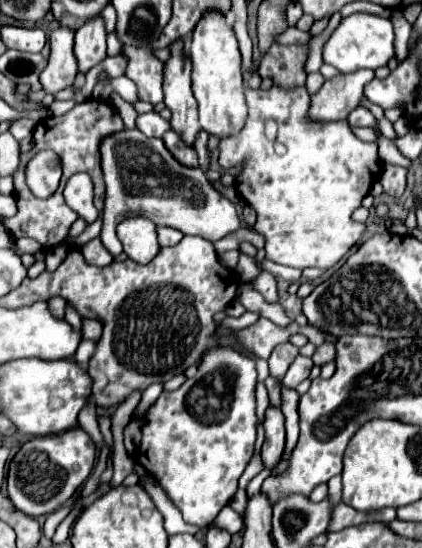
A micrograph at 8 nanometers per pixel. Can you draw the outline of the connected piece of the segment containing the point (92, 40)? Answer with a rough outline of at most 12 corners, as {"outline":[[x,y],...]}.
{"outline":[[102,17],[74,35],[78,71],[88,73],[106,59]]}

